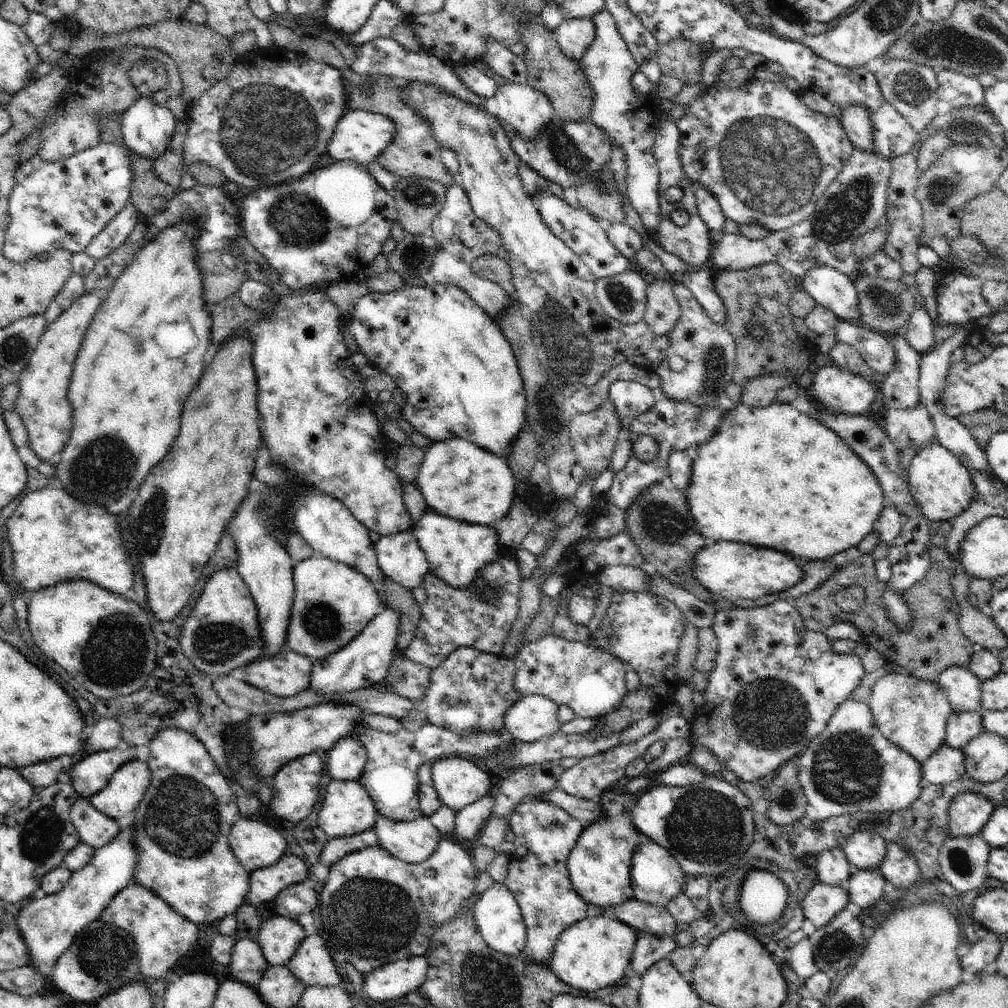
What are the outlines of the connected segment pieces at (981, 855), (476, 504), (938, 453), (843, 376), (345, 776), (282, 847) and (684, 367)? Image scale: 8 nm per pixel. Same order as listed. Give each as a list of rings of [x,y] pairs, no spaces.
[[[981,832],[961,837],[949,834],[939,852],[943,877],[962,896],[978,888],[988,877],[987,862],[992,848]]]
[[[456,437],[426,448],[414,484],[420,489],[428,510],[465,523],[488,526],[494,526],[508,514],[516,495],[516,481],[504,457]]]
[[[934,441],[917,450],[906,472],[911,497],[915,500],[919,512],[929,522],[954,520],[969,508],[974,492],[971,471],[964,468],[960,459],[940,443]]]
[[[833,364],[831,367],[822,367],[815,374],[813,382],[804,391],[807,400],[817,407],[817,410],[832,415],[865,415],[870,404],[874,402],[876,395],[880,391],[880,384],[869,383],[868,380],[861,376],[842,370],[838,365]]]
[[[352,734],[339,740],[328,752],[326,770],[333,779],[359,781],[367,765],[367,748]]]
[[[240,815],[231,828],[229,845],[249,873],[276,864],[289,850],[279,830]]]
[[[676,283],[673,291],[681,308],[681,317],[667,334],[670,346],[666,358],[656,368],[661,376],[659,387],[666,398],[696,406],[714,407],[737,369],[734,337],[723,324],[710,320],[684,283]]]

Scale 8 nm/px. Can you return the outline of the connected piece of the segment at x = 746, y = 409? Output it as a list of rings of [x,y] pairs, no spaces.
[[[739,403],[724,415],[710,440],[697,448],[698,458],[692,463],[692,478],[689,487],[683,490],[690,516],[696,521],[696,530],[715,541],[736,541],[755,547],[783,552],[800,561],[815,561],[832,558],[853,546],[858,546],[870,532],[884,506],[883,490],[874,471],[836,434],[816,417],[802,413],[791,403],[772,403],[767,407],[751,407]]]

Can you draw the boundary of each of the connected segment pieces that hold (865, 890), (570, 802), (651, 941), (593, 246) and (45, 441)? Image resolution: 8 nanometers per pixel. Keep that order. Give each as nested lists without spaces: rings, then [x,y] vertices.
[[[879,868],[855,870],[844,882],[849,894],[849,907],[857,911],[877,903],[884,894],[886,881]]]
[[[559,788],[542,793],[540,798],[546,802],[554,803],[585,825],[598,820],[603,815],[601,806],[595,800],[587,801],[574,798]]]
[[[643,933],[637,940],[630,966],[642,975],[659,960],[666,959],[678,947],[676,934],[661,937],[652,933]]]
[[[538,189],[532,196],[539,208],[544,224],[560,239],[568,248],[582,259],[582,262],[591,270],[592,276],[597,281],[604,277],[614,276],[624,269],[630,269],[634,263],[622,256],[622,253],[609,241],[606,225],[585,208],[574,208],[562,197],[556,196],[548,189]]]
[[[96,291],[85,292],[77,298],[53,323],[48,324],[26,368],[18,374],[20,393],[14,411],[19,414],[29,432],[30,448],[42,461],[49,461],[70,440],[68,434],[72,432],[74,412],[72,404],[68,402],[68,386],[72,378],[72,366],[92,317],[102,301],[103,296]]]

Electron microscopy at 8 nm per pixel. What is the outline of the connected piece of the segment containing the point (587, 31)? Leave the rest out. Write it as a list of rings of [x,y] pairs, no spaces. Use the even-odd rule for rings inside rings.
[[[591,18],[563,19],[556,32],[561,51],[570,60],[578,62],[590,48],[594,37],[595,26]]]

